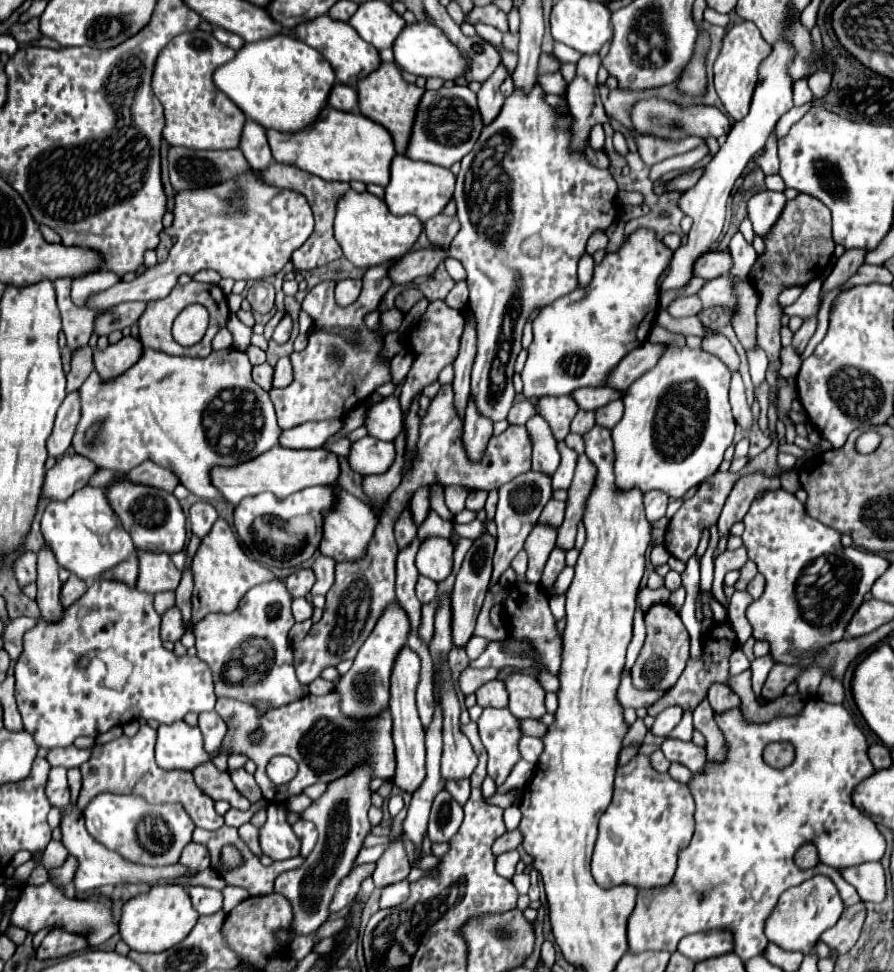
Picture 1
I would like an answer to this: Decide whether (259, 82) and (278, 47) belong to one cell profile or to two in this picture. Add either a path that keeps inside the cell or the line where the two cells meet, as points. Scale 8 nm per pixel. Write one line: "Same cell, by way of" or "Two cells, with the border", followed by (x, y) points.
Same cell, by way of (255, 58)

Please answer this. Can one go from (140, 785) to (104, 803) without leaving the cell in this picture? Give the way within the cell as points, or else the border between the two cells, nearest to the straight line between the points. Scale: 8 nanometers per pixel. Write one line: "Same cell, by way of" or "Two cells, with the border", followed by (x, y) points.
Two cells, with the border (82, 811), (90, 804), (93, 798), (105, 792), (135, 795), (143, 797), (152, 805), (180, 804), (187, 811), (196, 827)

